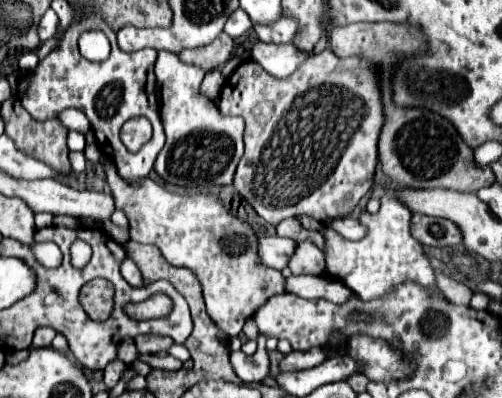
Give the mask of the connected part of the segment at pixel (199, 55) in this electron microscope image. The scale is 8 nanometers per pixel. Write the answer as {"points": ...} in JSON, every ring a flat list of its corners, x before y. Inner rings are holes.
{"points":[[222,32,220,38,216,38,216,42,204,46,204,48,196,48,196,50,182,50,179,57,186,64,192,64,192,66,198,66,198,68,210,72,210,70,224,66,230,60,232,50,234,50,232,38]]}

